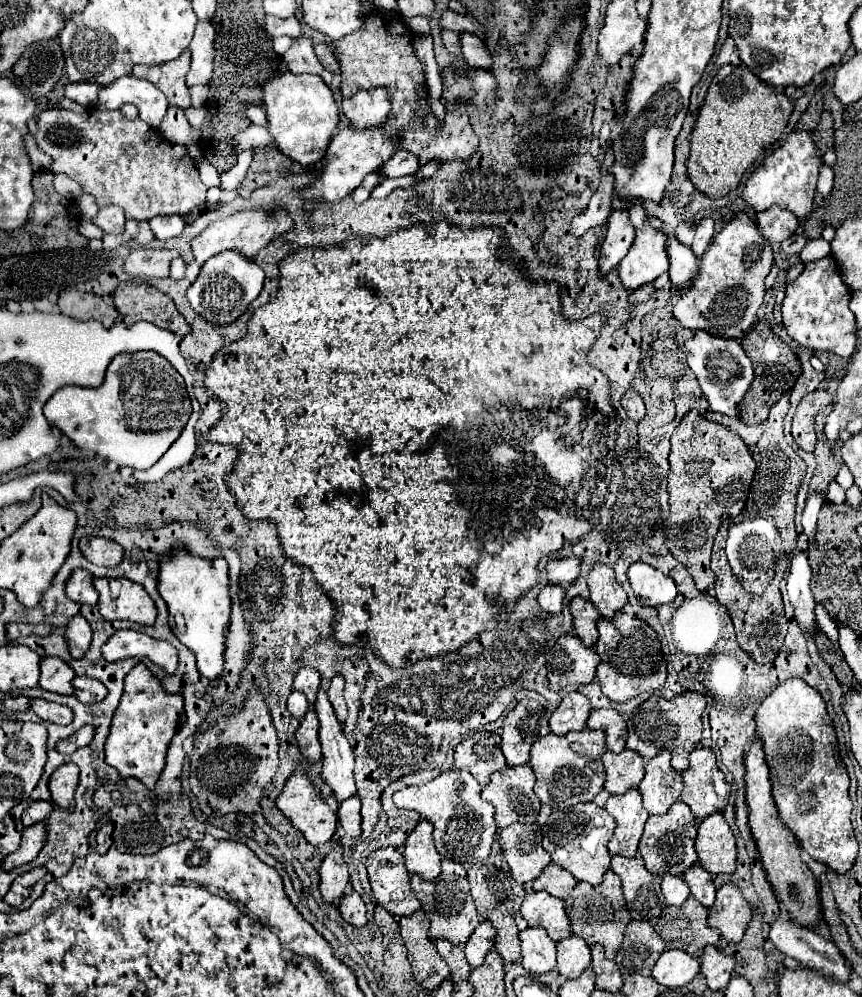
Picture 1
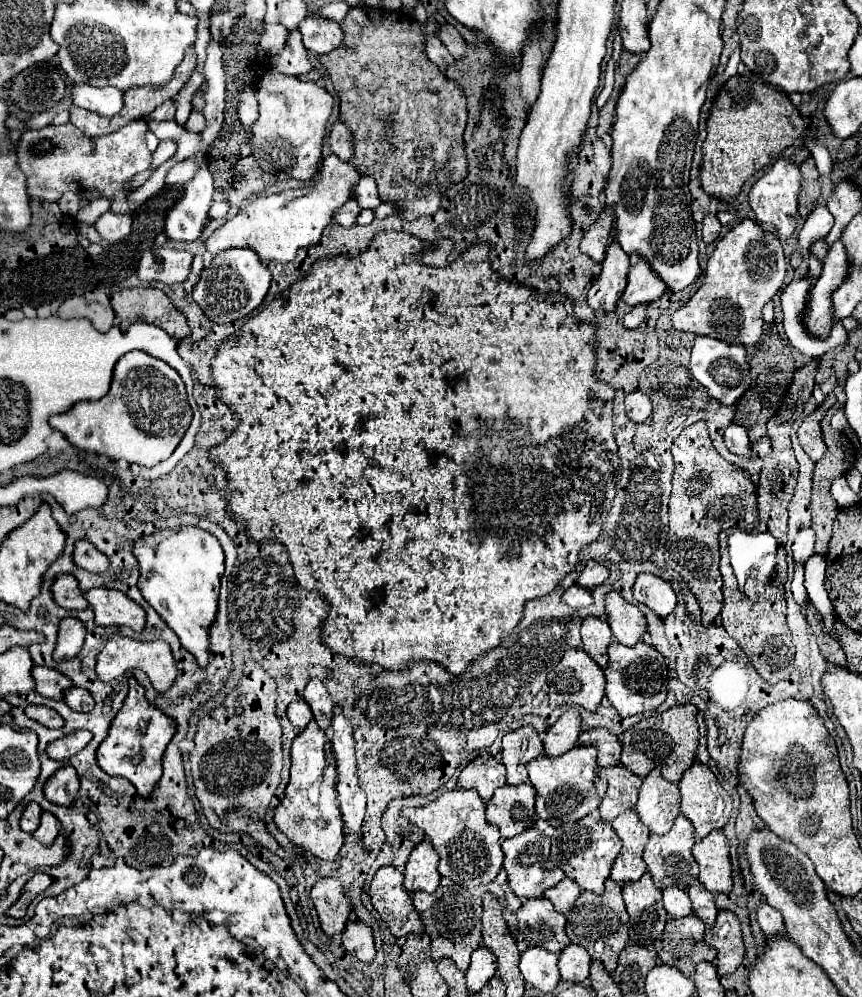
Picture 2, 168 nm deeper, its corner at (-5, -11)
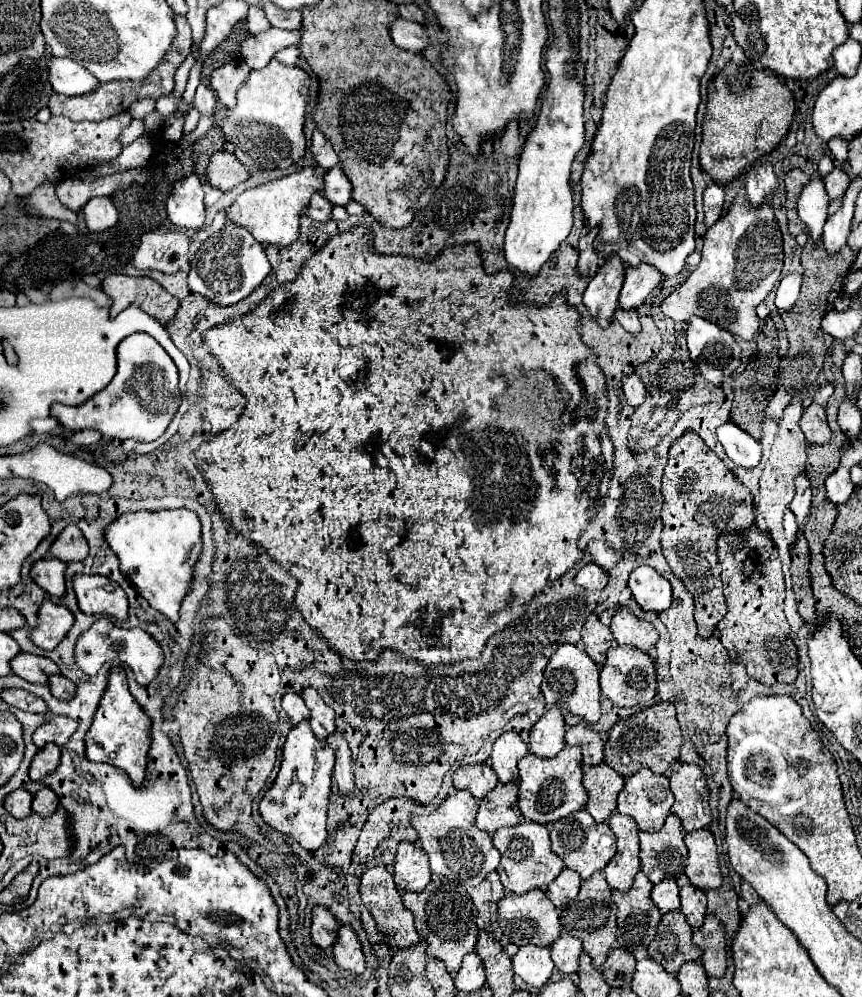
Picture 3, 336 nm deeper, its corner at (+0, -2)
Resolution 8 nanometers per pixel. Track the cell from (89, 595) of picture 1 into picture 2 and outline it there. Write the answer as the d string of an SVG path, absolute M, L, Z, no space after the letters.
M58 574L50 586L54 602L68 610L84 610L88 608L88 602L84 598L84 592L78 588L78 580L72 574Z

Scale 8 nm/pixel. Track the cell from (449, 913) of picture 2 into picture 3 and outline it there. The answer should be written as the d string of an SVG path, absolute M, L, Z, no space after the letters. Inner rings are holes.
M441 881L441 885L431 883L425 891L415 893L407 891L403 895L403 905L415 915L415 927L421 939L427 941L427 955L441 959L447 965L449 973L457 973L461 969L461 961L467 953L473 951L477 943L477 917L479 907L485 905L473 905L473 901L465 899L465 889L473 885L457 885L457 881ZM465 907L469 913L465 913Z

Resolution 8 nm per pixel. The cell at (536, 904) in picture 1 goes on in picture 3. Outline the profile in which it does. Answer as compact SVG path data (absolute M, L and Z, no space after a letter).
M533 889L525 895L505 895L499 901L499 919L503 935L507 935L515 945L533 943L537 947L551 947L561 935L561 923L555 905L549 901L543 889Z

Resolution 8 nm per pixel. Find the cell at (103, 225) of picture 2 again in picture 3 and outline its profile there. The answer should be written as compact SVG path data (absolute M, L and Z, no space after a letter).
M93 197L83 207L89 231L107 231L119 219L117 209L109 197Z

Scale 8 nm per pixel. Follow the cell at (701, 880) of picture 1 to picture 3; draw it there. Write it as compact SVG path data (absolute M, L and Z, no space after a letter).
M685 885L681 889L681 913L685 913L687 923L691 927L699 927L707 915L707 899L705 891L693 885Z

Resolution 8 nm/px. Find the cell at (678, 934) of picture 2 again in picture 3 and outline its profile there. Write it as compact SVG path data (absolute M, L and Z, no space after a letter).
M669 911L657 925L657 935L649 943L649 957L659 961L669 973L677 973L683 963L699 961L701 949L691 943L693 929L679 911Z

